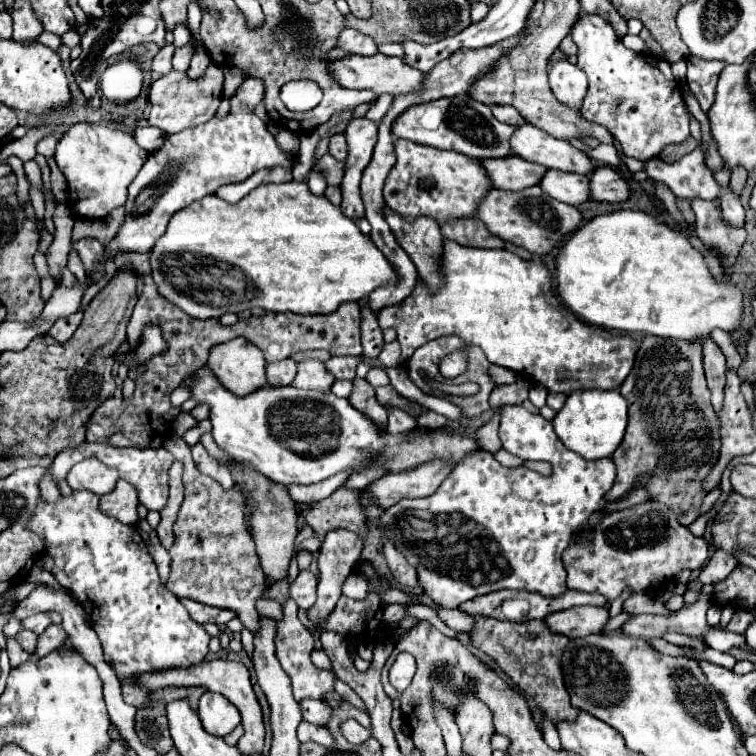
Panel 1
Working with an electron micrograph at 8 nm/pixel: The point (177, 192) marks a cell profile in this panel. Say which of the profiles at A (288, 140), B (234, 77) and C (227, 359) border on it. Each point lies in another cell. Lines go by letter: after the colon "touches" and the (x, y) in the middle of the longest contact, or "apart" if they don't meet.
A: touches (282, 147)
B: touches (237, 87)
C: apart

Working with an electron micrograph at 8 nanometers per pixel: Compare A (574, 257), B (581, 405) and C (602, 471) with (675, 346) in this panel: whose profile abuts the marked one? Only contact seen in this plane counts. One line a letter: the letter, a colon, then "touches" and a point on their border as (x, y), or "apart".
A: touches (673, 337)
B: touches (627, 420)
C: touches (614, 480)

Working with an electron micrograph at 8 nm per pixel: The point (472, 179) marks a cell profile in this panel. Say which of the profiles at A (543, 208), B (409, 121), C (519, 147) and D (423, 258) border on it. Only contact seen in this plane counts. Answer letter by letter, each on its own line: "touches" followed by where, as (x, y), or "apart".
A: touches (480, 200)
B: touches (439, 148)
C: apart
D: touches (412, 218)

